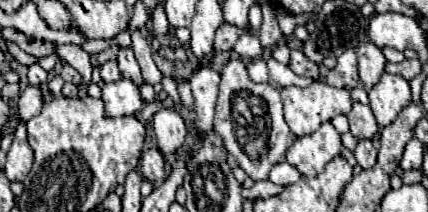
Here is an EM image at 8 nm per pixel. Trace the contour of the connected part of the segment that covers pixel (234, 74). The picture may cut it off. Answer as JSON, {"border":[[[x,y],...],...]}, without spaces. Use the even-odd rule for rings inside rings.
{"border":[[[231,58],[221,74],[219,100],[215,108],[215,132],[221,136],[227,152],[235,156],[237,164],[255,182],[267,180],[269,170],[285,160],[287,148],[297,138],[283,120],[279,90],[271,84],[251,82],[245,64],[239,58]]]}

